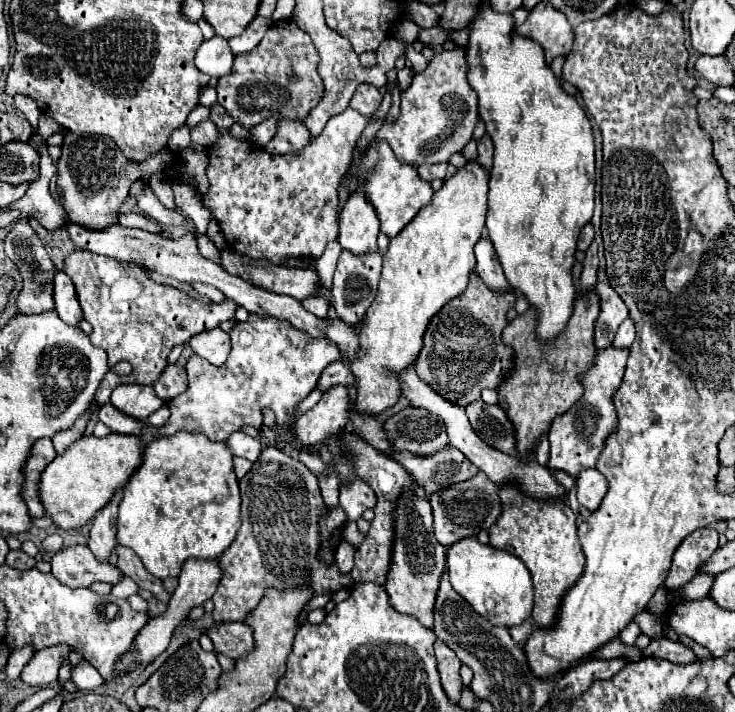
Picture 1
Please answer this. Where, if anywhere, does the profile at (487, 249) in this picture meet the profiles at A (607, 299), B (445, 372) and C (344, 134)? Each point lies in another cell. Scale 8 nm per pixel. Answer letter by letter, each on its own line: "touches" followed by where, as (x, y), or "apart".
A: apart
B: touches (488, 286)
C: apart

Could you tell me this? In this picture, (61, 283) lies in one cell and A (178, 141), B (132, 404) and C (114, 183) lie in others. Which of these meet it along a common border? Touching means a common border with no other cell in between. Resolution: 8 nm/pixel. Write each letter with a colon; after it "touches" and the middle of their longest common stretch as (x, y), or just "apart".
A: apart
B: apart
C: apart

